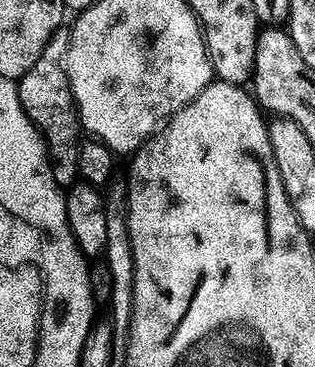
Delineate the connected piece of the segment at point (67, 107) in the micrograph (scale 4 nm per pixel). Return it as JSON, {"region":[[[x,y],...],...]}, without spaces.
{"region":[[[61,29],[53,33],[49,45],[45,45],[45,53],[37,57],[33,69],[25,73],[17,81],[19,100],[33,125],[43,134],[43,146],[47,148],[47,155],[51,159],[53,177],[59,186],[66,189],[79,179],[79,144],[81,142],[81,128],[79,115],[75,111],[75,98],[67,80],[67,71],[63,68],[63,58],[67,55],[69,34]]]}

